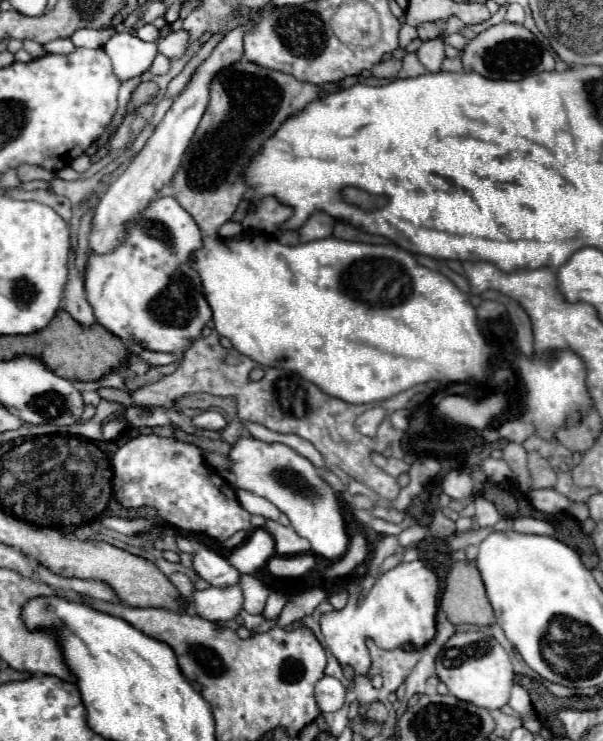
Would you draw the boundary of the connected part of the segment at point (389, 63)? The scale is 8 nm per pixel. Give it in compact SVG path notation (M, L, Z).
M389 58L389 60L385 60L385 62L375 64L373 70L371 70L371 74L377 76L377 78L395 78L397 72L401 70L401 64L403 64L403 62L397 60L397 58Z

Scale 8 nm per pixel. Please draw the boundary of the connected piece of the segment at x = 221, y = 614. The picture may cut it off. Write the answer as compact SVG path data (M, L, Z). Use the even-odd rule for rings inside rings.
M239 584L227 586L227 588L207 588L197 590L193 594L193 610L197 616L221 622L221 620L233 620L243 604L243 590Z

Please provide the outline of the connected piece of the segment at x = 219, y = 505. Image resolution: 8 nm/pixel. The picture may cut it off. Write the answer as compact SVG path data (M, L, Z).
M137 436L113 456L113 496L125 508L153 506L169 526L203 533L219 542L239 530L251 532L251 514L241 508L235 490L205 464L193 444L161 436Z

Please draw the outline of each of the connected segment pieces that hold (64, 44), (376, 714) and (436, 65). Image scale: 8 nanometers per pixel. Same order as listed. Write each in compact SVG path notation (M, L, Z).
M65 38L65 40L51 40L51 42L47 42L45 50L47 52L57 52L57 54L69 54L69 52L75 50L75 46L73 46L73 42L69 38Z
M373 702L371 708L369 708L369 712L367 712L367 718L369 718L369 720L375 720L375 722L383 722L383 720L387 718L385 706L379 704L379 702Z
M433 38L433 40L423 42L421 48L417 50L417 56L429 72L439 72L441 62L445 60L445 42L443 42L443 38Z

